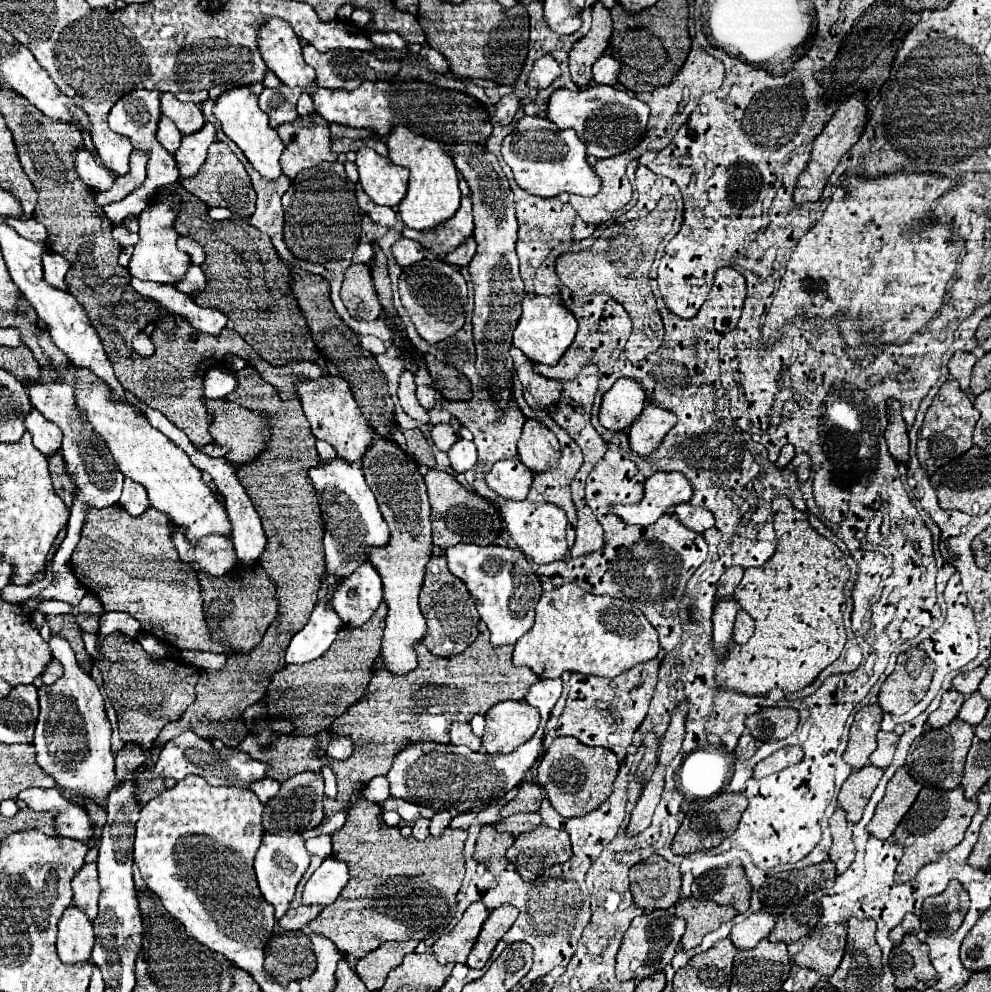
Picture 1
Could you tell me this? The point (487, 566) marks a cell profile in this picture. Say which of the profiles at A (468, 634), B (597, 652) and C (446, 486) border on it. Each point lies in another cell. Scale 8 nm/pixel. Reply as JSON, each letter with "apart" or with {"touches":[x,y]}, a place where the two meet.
{"A":{"touches":[465,585]},"B":{"touches":[533,620]},"C":{"touches":[469,543]}}

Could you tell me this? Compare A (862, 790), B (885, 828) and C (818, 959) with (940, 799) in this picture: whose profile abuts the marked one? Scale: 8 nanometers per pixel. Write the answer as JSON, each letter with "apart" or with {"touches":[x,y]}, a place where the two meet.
{"A":"apart","B":{"touches":[907,811]},"C":"apart"}

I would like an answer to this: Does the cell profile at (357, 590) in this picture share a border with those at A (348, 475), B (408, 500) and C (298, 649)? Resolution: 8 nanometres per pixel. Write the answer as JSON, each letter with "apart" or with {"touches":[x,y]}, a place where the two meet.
{"A":{"touches":[353,571]},"B":{"touches":[379,577]},"C":{"touches":[338,614]}}

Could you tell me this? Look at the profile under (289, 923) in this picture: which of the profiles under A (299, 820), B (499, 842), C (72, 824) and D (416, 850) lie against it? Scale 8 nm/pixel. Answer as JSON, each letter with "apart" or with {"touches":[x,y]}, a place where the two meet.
{"A":"apart","B":"apart","C":"apart","D":{"touches":[314,917]}}

